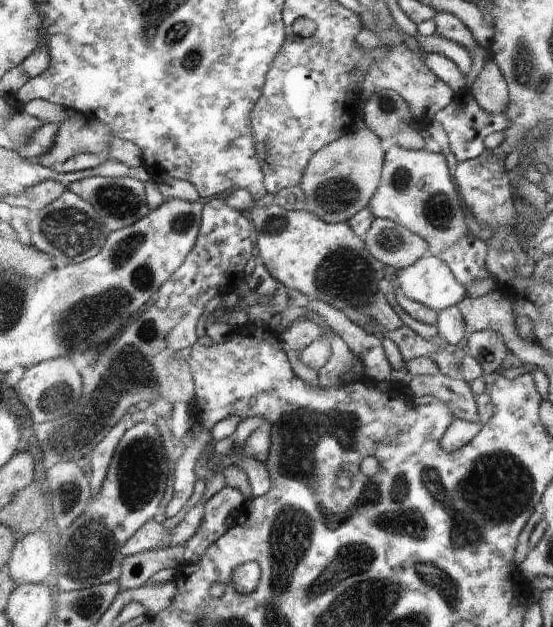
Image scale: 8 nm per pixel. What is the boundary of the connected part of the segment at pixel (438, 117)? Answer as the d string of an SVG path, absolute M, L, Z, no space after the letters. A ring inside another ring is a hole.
M469 90L455 92L455 98L440 111L433 115L433 120L441 125L441 128L447 133L450 149L455 155L458 162L478 157L486 148L484 147L484 138L495 131L504 131L508 127L512 127L511 120L506 114L492 115L487 114L478 105L473 94Z

